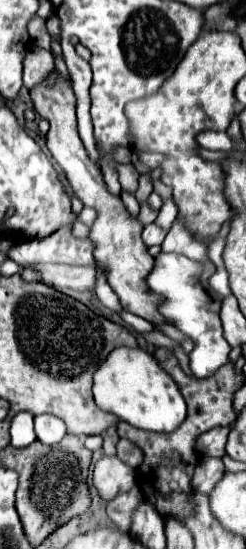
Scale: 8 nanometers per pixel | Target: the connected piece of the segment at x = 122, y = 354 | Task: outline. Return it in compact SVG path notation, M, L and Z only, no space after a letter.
M116 348L94 374L96 404L120 420L148 432L172 432L186 418L186 402L176 382L158 366L156 358L140 348Z

